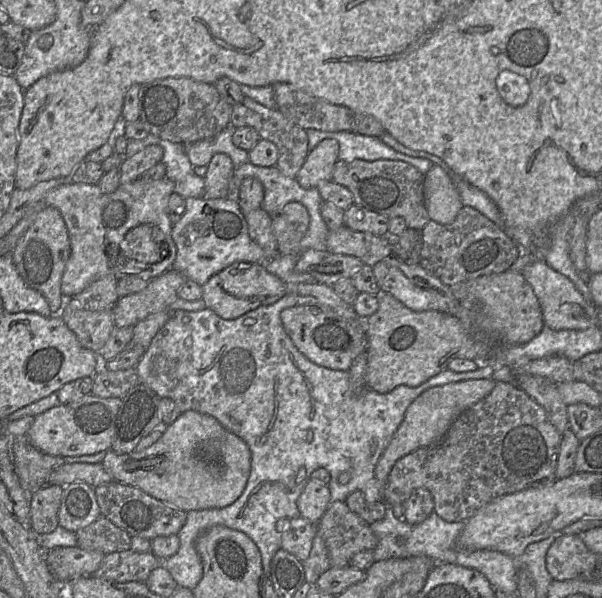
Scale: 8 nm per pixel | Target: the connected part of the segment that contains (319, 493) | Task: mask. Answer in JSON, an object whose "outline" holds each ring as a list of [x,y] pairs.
{"outline":[[[310,479],[301,493],[297,505],[300,516],[318,524],[331,504],[328,484]]]}

